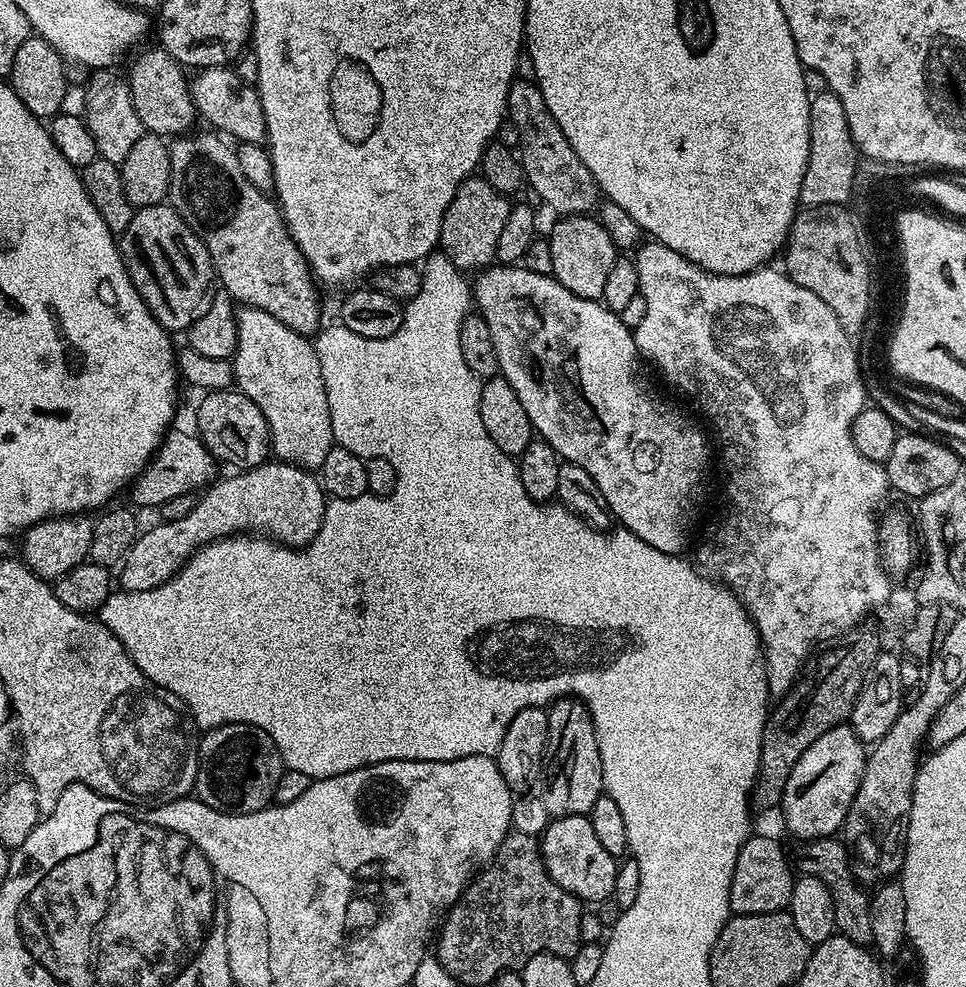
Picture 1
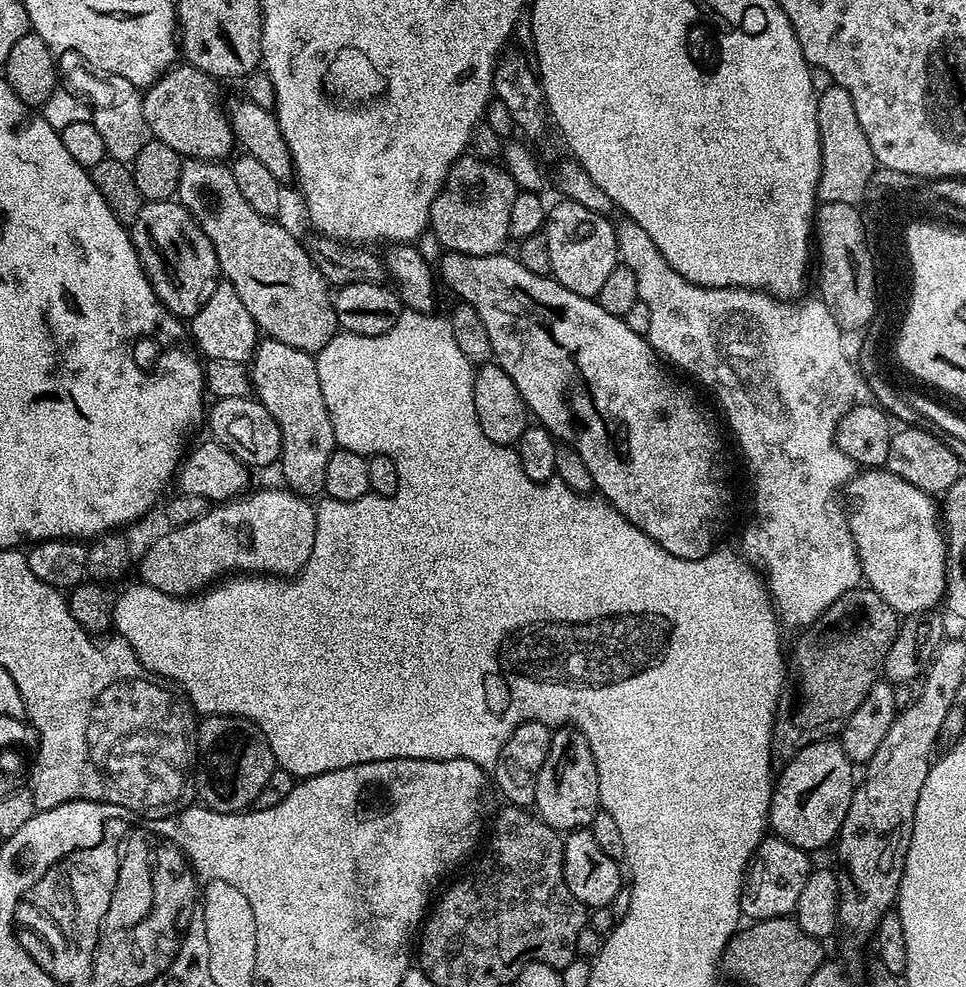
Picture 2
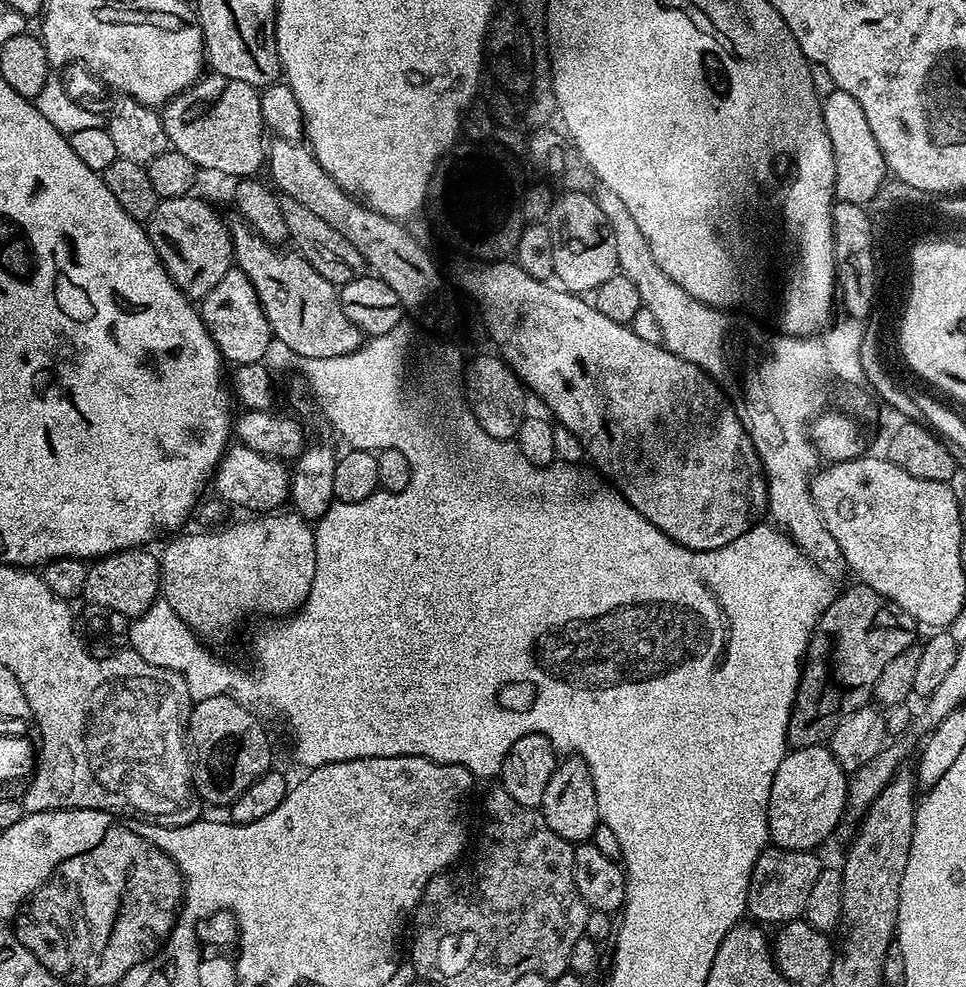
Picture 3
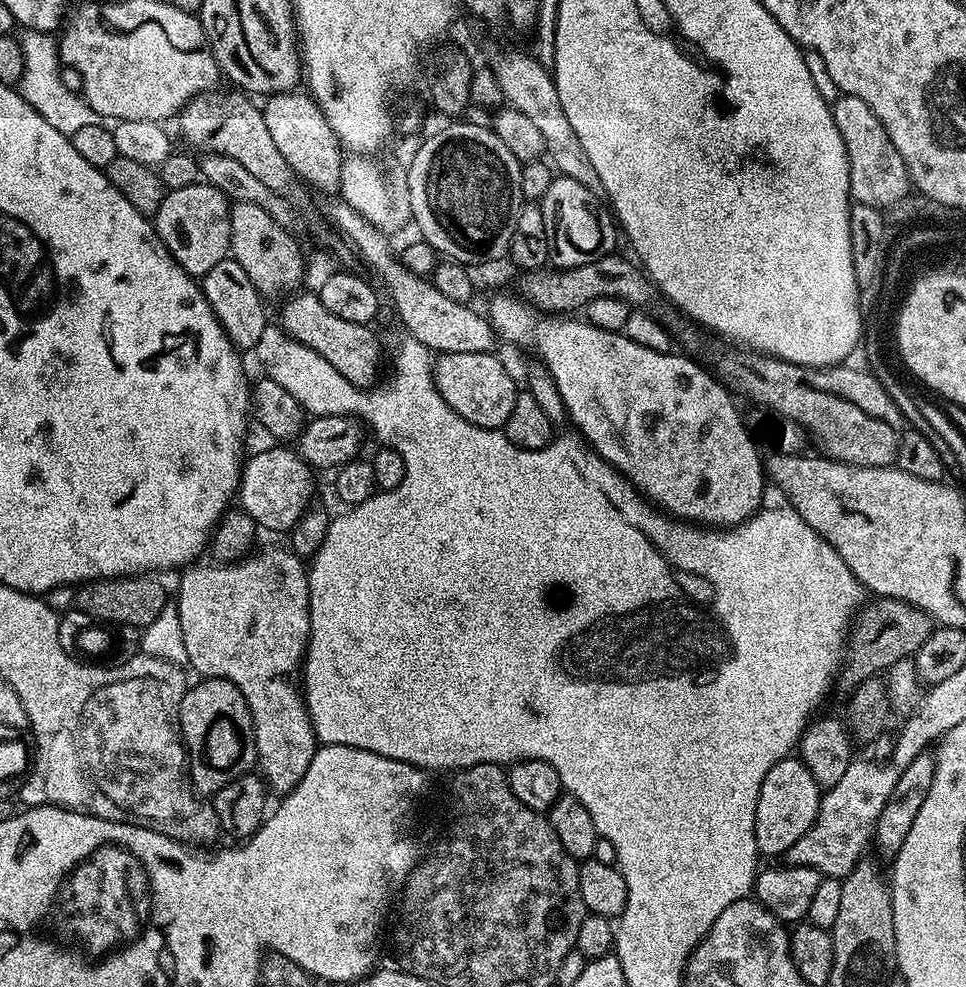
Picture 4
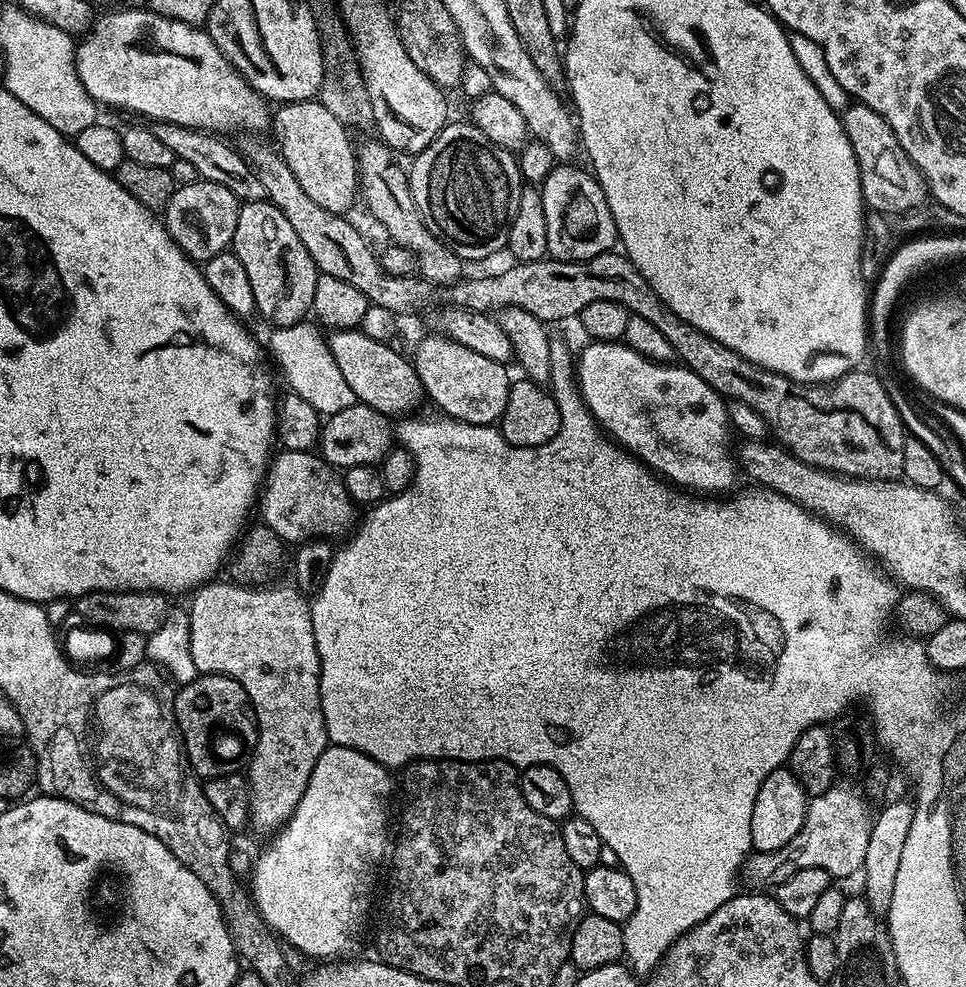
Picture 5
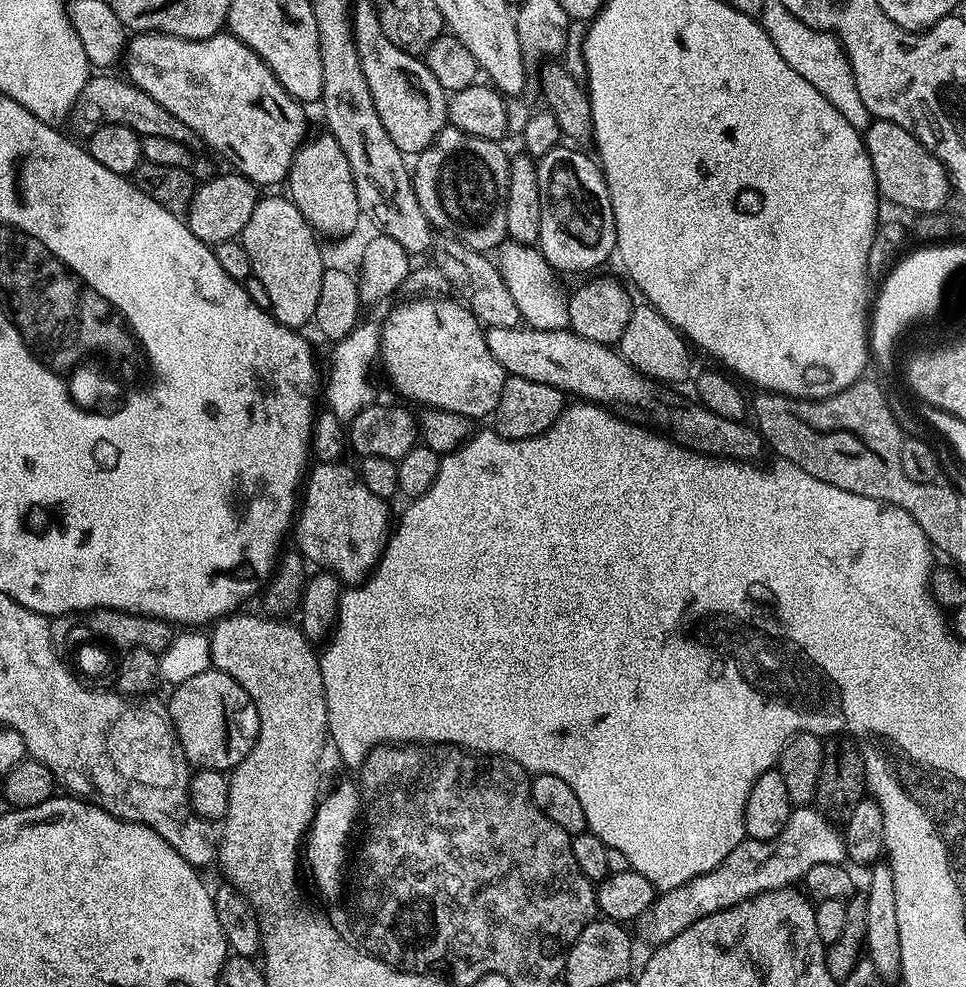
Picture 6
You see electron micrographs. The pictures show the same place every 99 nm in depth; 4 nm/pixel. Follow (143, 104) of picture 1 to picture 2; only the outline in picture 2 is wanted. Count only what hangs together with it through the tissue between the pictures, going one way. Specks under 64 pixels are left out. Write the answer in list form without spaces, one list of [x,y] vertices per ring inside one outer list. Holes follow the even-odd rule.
[[[187,62],[169,68],[143,93],[149,133],[184,158],[220,162],[231,157],[234,149],[232,121],[229,113],[220,109],[220,100],[212,84],[215,83],[209,77]]]

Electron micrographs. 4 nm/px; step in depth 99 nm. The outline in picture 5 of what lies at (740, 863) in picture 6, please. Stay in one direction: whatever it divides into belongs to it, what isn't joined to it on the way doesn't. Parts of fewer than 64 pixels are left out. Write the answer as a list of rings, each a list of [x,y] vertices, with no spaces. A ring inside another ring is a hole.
[[[833,786],[827,788],[822,794],[811,797],[806,810],[806,818],[802,830],[798,830],[798,834],[794,834],[794,838],[790,838],[790,842],[786,842],[786,846],[782,846],[778,850],[770,850],[769,852],[753,851],[751,855],[745,859],[742,865],[742,878],[749,884],[752,890],[772,890],[777,884],[786,882],[786,878],[790,878],[790,874],[794,874],[798,870],[806,870],[807,868],[821,868],[826,870],[834,878],[840,876],[852,876],[861,871],[866,858],[866,842],[868,841],[868,830],[870,827],[870,812],[864,806],[865,801],[855,796],[848,788],[839,788]]]

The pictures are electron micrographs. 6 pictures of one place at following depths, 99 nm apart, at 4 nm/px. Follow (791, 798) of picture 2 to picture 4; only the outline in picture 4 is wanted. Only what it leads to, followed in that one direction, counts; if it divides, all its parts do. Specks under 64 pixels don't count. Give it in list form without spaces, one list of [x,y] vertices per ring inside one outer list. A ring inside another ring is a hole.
[[[799,758],[779,760],[766,774],[758,796],[756,811],[756,847],[768,856],[783,857],[790,848],[816,825],[820,813],[822,789],[804,761]]]

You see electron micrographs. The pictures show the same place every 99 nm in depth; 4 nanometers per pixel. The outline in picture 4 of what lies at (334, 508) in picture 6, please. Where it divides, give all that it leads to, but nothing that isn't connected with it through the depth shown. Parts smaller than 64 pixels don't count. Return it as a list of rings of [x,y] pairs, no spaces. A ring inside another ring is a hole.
[[[272,446],[249,455],[243,461],[240,470],[238,504],[261,529],[269,528],[272,532],[284,532],[295,528],[312,498],[313,469],[302,459],[299,451],[288,446]]]

